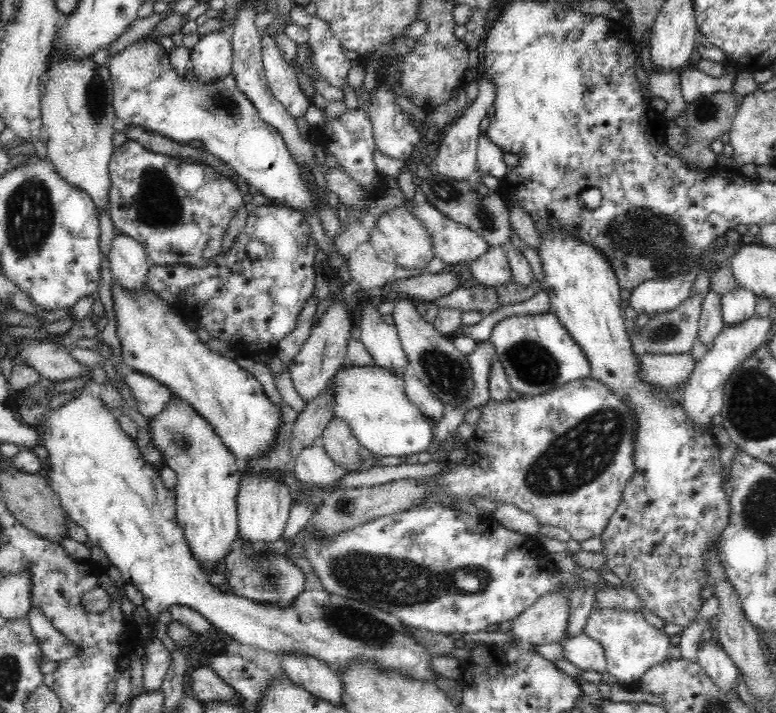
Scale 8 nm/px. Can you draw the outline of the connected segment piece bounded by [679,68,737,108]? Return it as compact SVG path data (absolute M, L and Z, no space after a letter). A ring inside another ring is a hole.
M726 68L722 76L714 78L700 69L681 69L679 77L684 108L688 108L699 96L715 92L732 92L736 74L736 71Z

